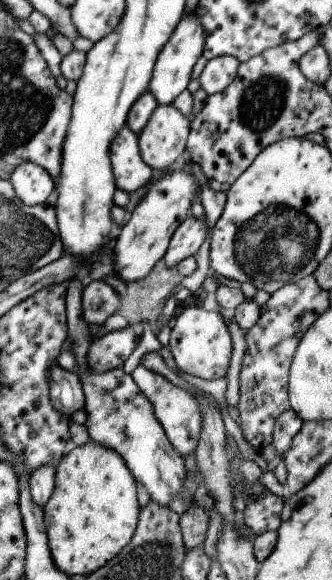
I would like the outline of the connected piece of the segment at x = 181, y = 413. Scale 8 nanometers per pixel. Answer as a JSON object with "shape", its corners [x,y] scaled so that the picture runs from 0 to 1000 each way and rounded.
{"shape":[[[425,626],[398,641],[395,648],[422,674],[452,690],[458,703],[464,703],[464,717],[482,728],[482,734],[488,734],[506,760],[524,769],[524,776],[554,793],[569,784],[590,783],[590,772],[596,772],[614,734],[614,714],[608,714],[608,707],[596,700],[596,690],[569,676],[524,666],[518,659],[485,645],[443,638]]]}

